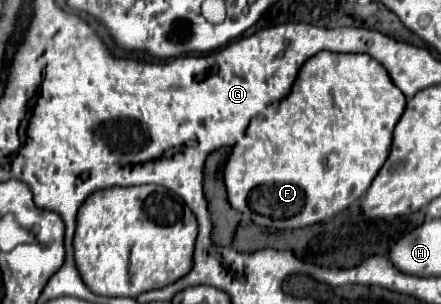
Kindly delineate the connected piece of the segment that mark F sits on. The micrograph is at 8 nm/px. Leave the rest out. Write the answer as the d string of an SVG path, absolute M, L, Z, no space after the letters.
M315 53L303 63L291 93L279 103L269 105L265 113L255 115L245 137L235 143L223 173L231 207L255 225L277 231L299 229L335 217L365 193L369 181L373 181L377 169L385 163L393 125L397 125L403 109L405 95L391 83L385 67L373 57L361 53Z

